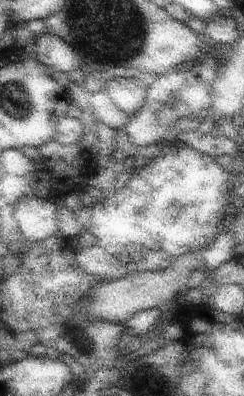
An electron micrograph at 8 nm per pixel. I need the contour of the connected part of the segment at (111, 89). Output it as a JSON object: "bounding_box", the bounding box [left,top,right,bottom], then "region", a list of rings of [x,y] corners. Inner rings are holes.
{"bounding_box":[103,77,148,118],"region":[[[112,77],[103,84],[103,89],[110,99],[131,118],[146,99],[148,83],[140,78]]]}

